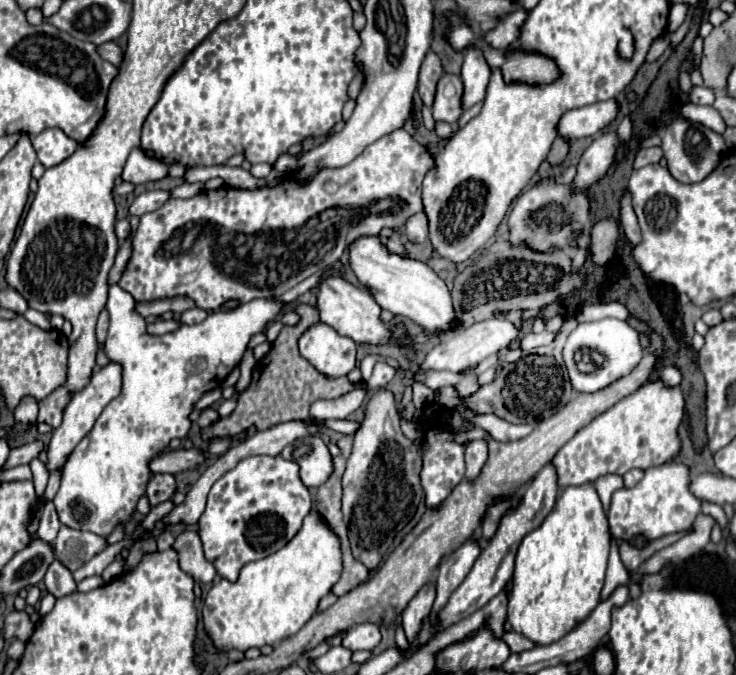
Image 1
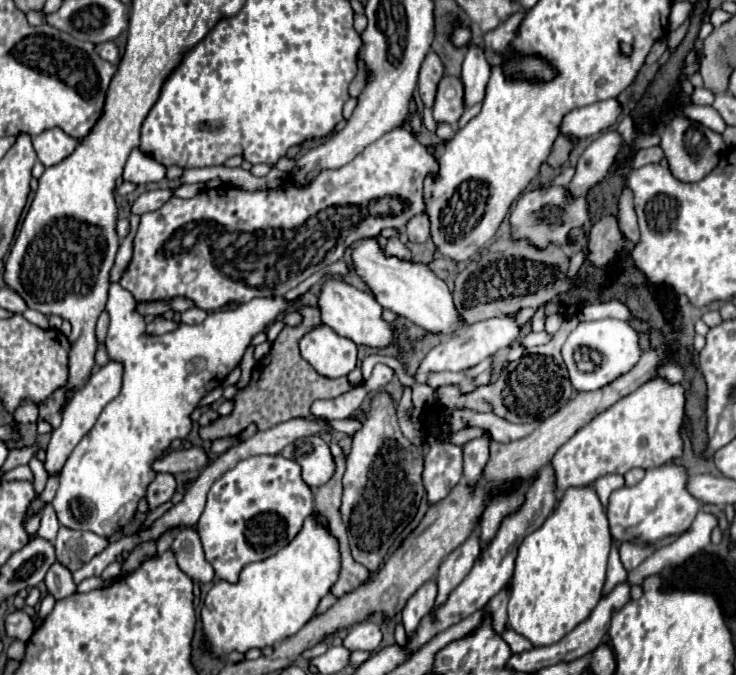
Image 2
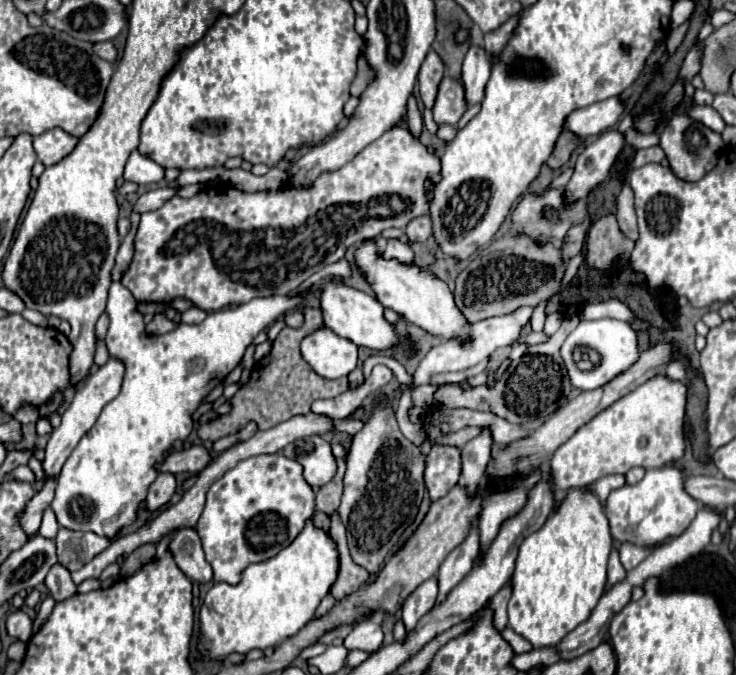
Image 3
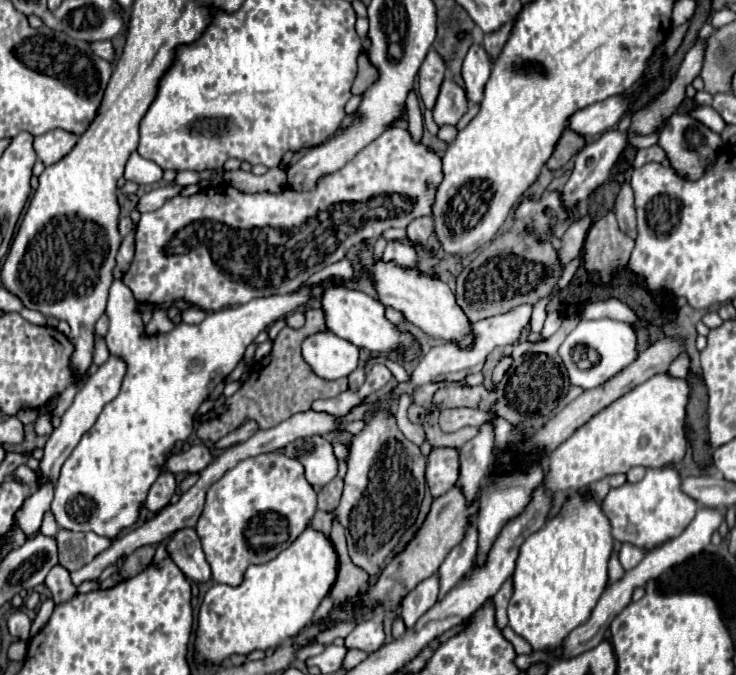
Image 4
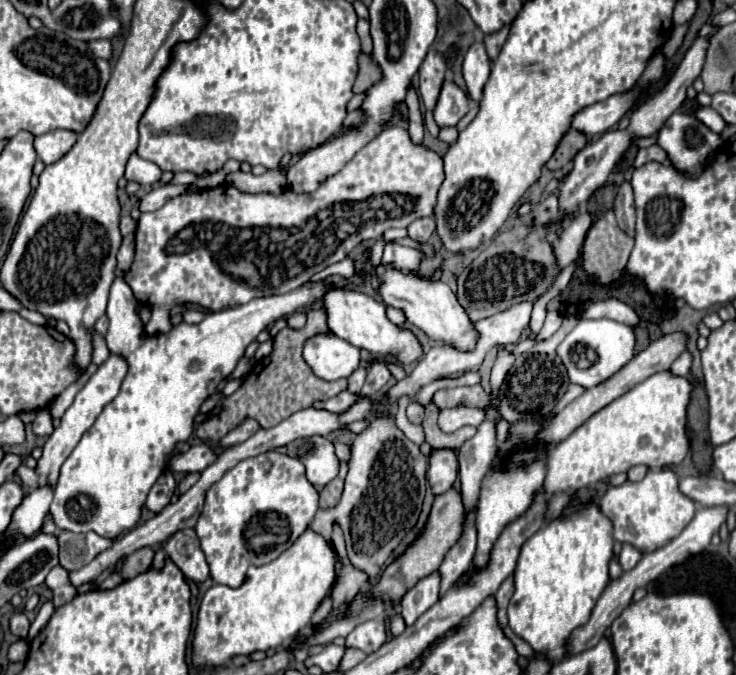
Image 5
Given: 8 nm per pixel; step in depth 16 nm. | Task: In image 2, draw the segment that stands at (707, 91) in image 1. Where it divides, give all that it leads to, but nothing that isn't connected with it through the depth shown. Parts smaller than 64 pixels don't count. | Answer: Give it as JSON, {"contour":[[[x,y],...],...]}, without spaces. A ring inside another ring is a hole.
{"contour":[[[694,88],[692,96],[690,96],[692,104],[712,104],[714,98],[716,98],[716,94],[710,92],[708,88]]]}

